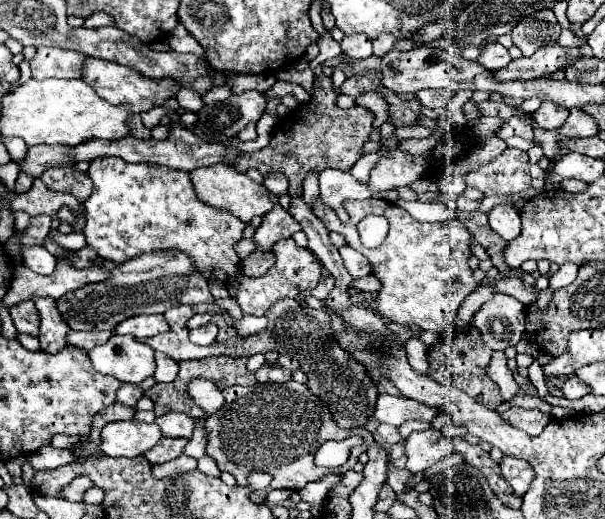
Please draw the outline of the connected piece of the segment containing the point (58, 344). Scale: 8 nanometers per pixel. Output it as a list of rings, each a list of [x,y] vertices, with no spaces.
[[[36,297],[34,299],[38,313],[42,317],[40,323],[40,347],[48,353],[56,353],[62,347],[66,347],[66,333],[70,331],[70,327],[66,327],[66,323],[62,321],[62,315],[56,309],[56,301],[52,297]]]

